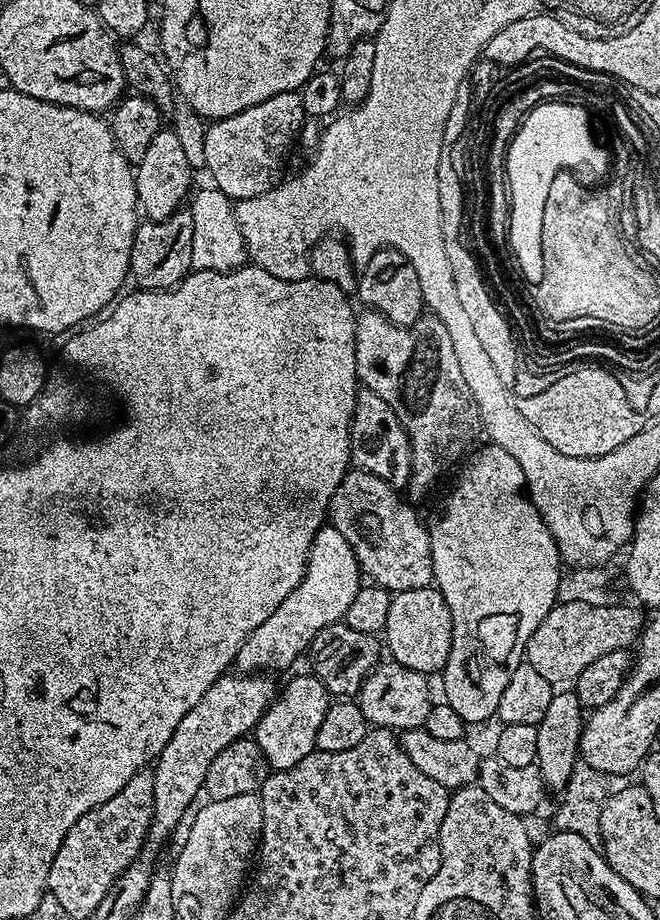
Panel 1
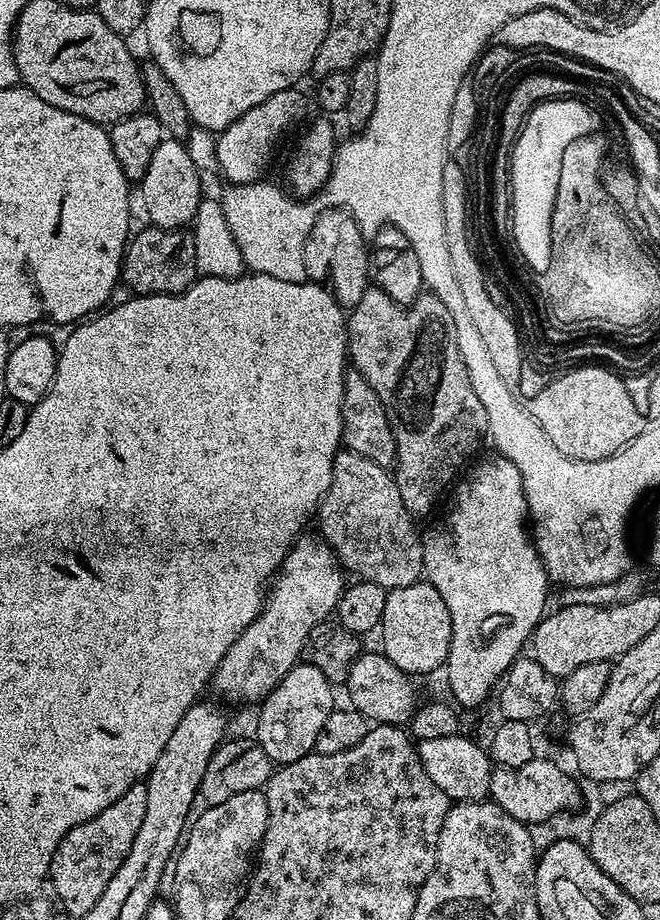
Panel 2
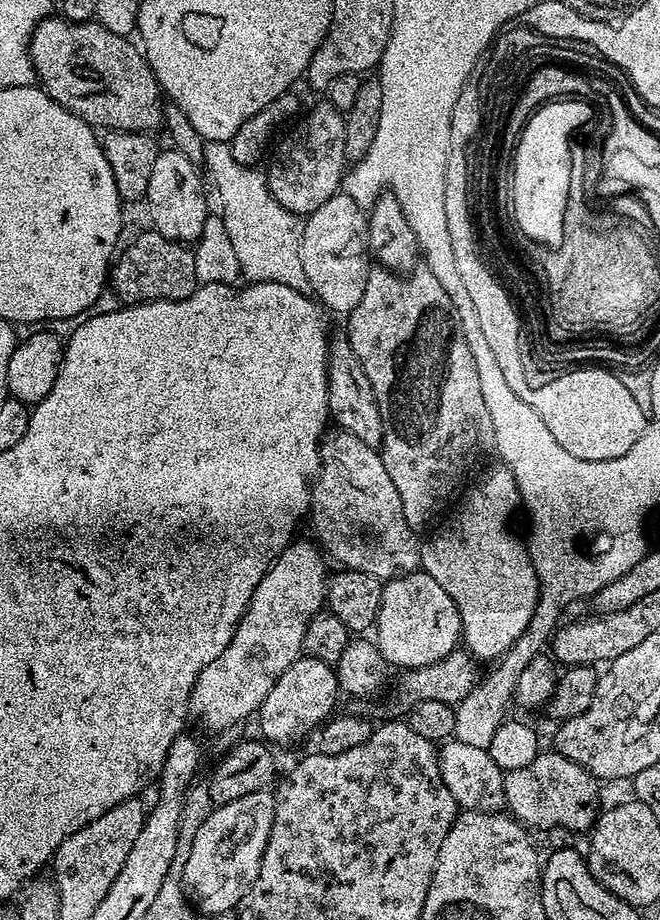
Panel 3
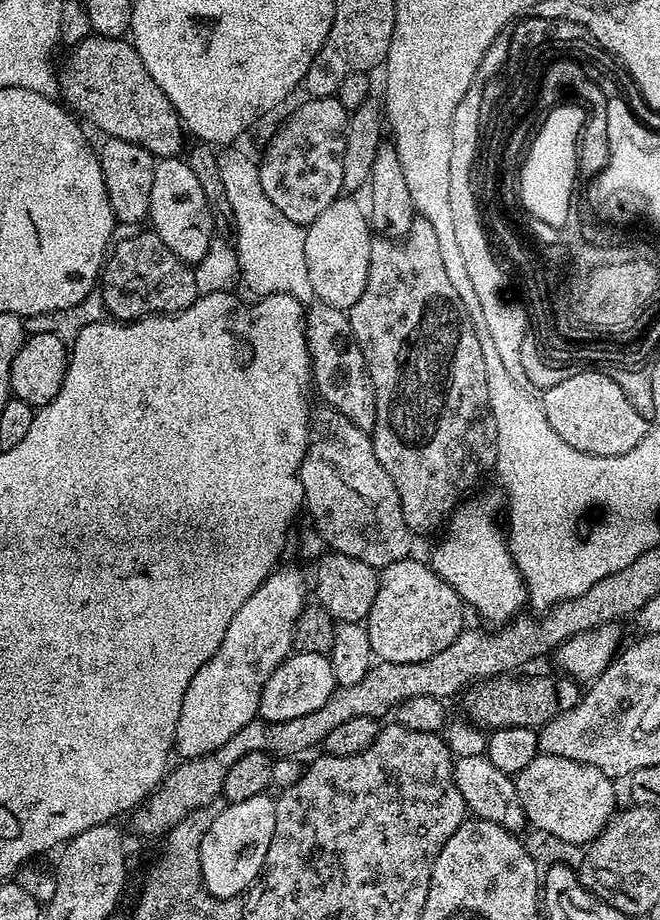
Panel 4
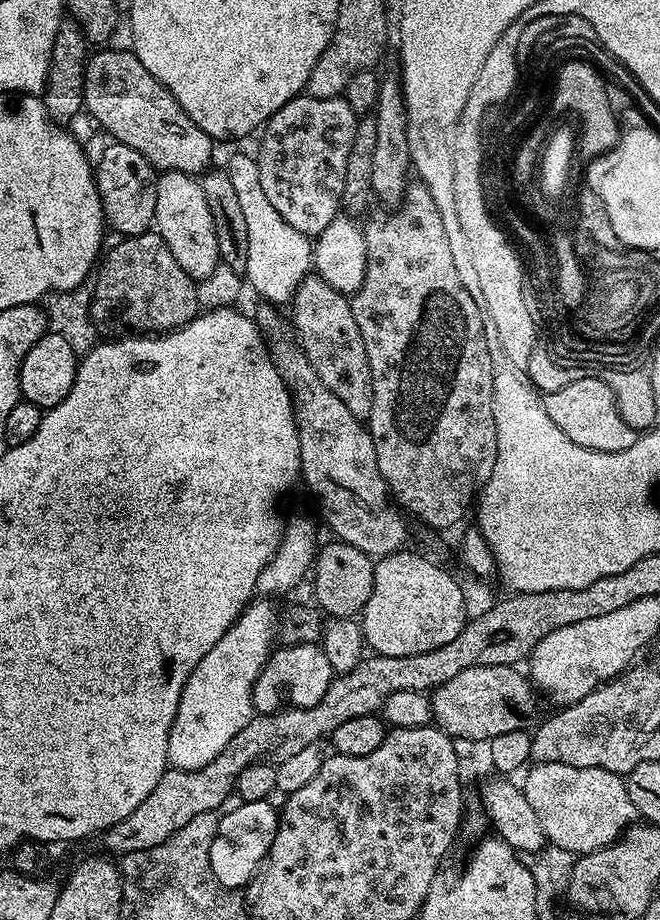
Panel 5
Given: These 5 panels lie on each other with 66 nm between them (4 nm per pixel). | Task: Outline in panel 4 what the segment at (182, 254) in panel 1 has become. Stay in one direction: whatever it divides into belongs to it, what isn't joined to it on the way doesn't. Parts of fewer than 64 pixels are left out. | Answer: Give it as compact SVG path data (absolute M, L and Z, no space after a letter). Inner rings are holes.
M151 230L140 232L137 236L128 236L120 245L109 251L98 281L99 287L104 287L104 308L109 317L115 318L120 322L130 320L141 320L144 316L153 314L172 314L182 308L192 305L198 295L196 291L195 271L158 238L158 234Z

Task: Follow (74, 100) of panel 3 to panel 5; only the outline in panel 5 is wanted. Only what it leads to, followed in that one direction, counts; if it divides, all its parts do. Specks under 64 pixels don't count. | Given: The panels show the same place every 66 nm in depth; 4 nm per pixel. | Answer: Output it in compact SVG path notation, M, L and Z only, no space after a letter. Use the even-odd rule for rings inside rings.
M112 47L93 51L84 69L86 112L112 135L115 143L138 150L161 173L181 172L187 176L203 173L212 164L213 137L207 136L184 113L174 94L142 66L135 52L119 52Z

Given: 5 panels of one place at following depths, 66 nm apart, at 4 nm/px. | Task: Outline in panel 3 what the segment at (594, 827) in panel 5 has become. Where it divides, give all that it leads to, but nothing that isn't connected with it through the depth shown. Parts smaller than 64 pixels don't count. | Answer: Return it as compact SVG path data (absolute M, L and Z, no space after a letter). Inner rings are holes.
M542 750L522 770L505 772L504 803L507 811L525 826L565 828L568 832L587 833L597 815L596 787L598 781L582 766L555 750Z

